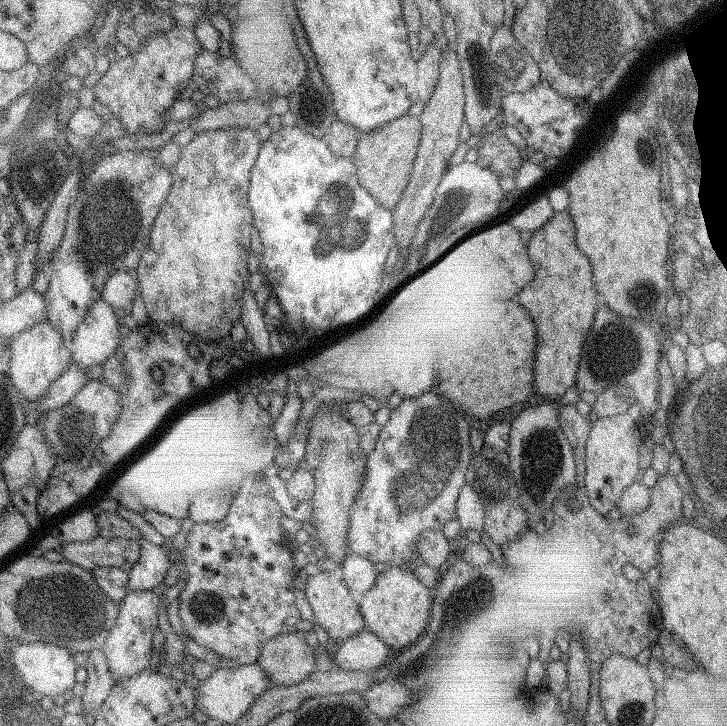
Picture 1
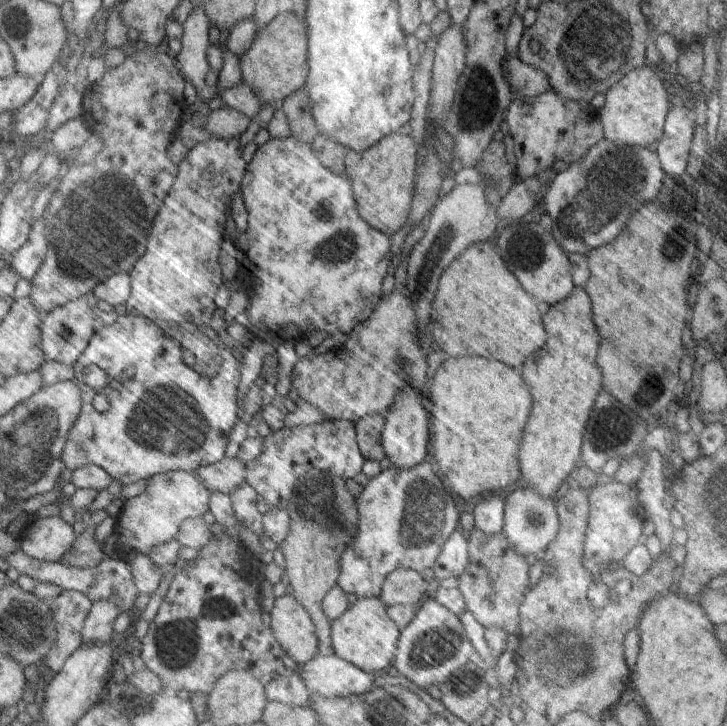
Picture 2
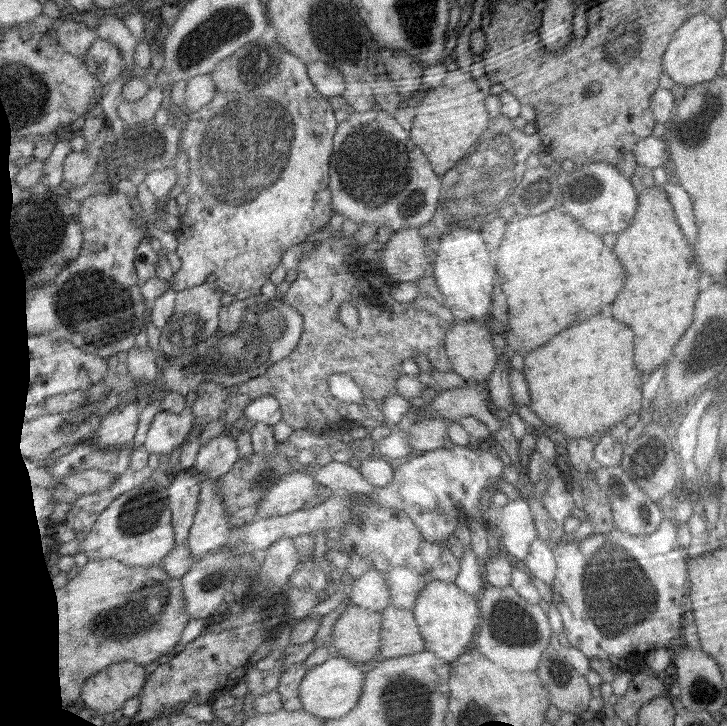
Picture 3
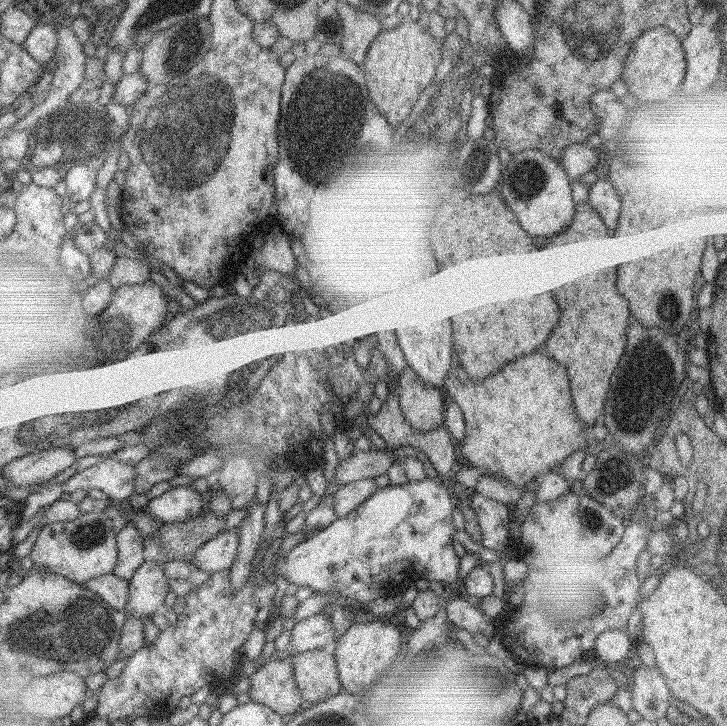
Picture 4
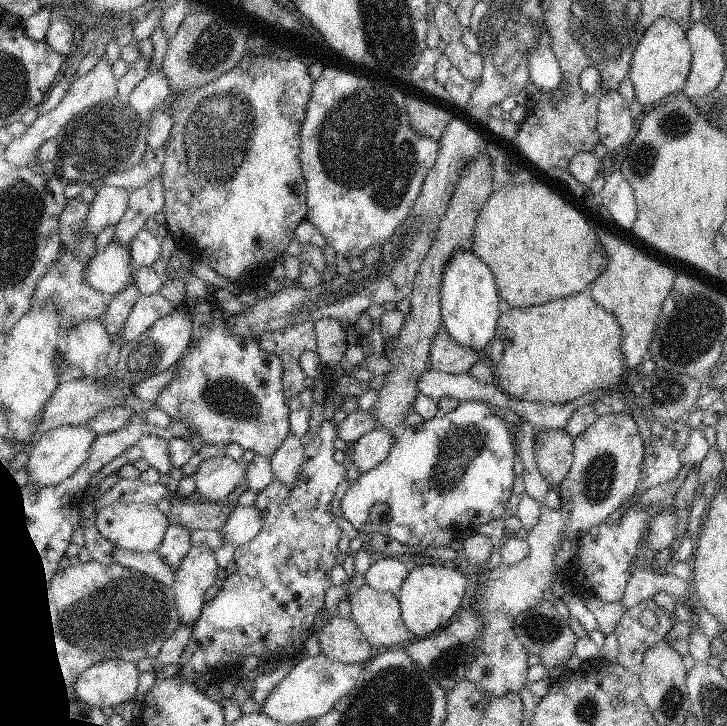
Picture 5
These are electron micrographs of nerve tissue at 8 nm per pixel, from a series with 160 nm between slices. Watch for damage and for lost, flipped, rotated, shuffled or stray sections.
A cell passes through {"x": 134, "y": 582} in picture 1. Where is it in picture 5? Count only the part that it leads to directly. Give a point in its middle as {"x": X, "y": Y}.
{"x": 244, "y": 523}

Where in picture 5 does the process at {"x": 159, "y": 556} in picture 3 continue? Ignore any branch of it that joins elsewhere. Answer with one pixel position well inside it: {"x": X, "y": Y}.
{"x": 138, "y": 527}

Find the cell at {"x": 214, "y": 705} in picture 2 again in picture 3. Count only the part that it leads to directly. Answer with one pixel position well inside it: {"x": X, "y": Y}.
{"x": 356, "y": 635}

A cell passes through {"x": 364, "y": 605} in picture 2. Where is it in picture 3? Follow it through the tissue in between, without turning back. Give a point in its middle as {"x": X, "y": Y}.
{"x": 446, "y": 614}

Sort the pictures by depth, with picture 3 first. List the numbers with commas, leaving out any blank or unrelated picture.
3, 4, 5, 1, 2

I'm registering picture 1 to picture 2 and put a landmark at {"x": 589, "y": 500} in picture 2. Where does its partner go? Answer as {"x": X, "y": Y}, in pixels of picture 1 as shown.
{"x": 589, "y": 430}

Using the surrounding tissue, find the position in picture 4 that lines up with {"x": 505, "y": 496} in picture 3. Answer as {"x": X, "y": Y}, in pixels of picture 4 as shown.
{"x": 443, "y": 537}

